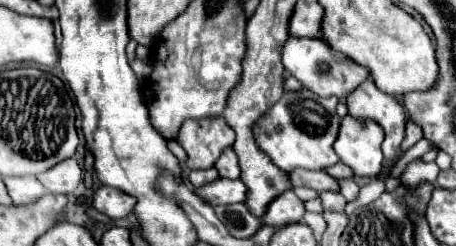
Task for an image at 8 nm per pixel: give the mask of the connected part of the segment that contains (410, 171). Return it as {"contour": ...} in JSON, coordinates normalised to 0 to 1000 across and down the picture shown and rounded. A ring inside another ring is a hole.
{"contour":[[[921,646],[895,663],[890,695],[882,703],[882,744],[895,752],[895,760],[912,760],[921,736],[943,736],[943,744],[956,744],[956,720],[961,720],[961,671],[956,663],[930,663]]]}

